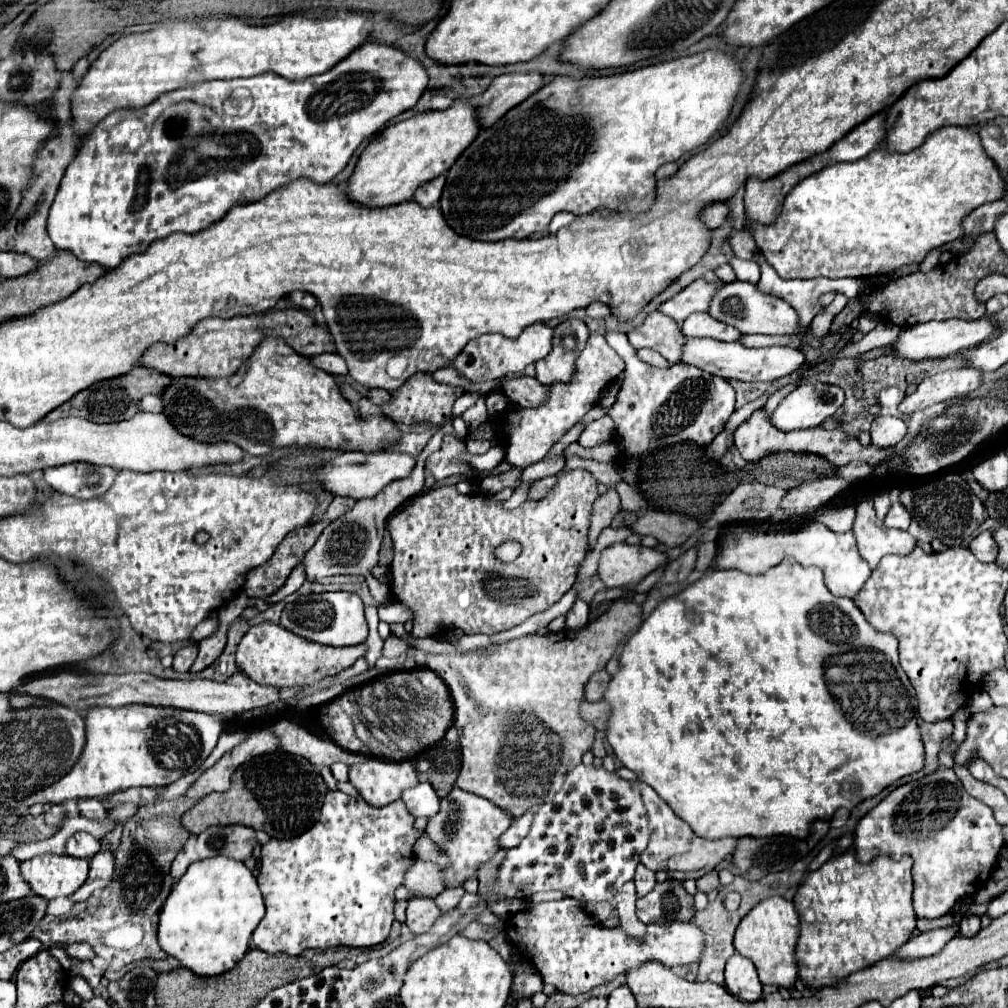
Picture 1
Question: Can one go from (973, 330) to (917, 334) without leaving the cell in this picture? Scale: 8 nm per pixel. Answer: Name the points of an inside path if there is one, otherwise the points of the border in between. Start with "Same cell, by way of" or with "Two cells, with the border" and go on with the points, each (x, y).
Same cell, by way of (918, 333)

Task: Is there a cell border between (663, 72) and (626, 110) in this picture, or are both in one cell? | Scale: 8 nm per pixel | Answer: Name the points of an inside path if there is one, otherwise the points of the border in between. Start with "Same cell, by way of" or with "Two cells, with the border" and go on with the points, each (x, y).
Same cell, by way of (650, 97)

